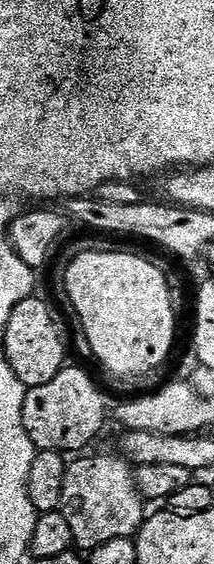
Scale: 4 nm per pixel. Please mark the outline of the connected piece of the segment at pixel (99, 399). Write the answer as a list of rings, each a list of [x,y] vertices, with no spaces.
[[[64,367],[49,383],[27,389],[23,404],[23,422],[36,450],[57,451],[64,455],[79,455],[103,429],[109,417],[109,405],[99,385],[83,369]]]

